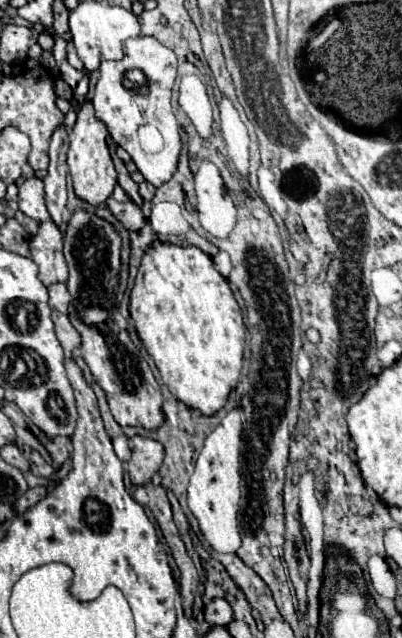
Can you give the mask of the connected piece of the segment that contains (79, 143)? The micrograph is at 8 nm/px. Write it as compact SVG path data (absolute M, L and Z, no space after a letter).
M89 102L83 104L83 108L77 114L73 132L69 134L71 146L69 146L69 154L67 154L67 164L69 164L69 174L73 178L75 194L81 200L89 202L91 206L105 204L105 200L111 196L113 188L117 186L117 172L115 172L105 138L107 138L107 128L95 118L93 106Z

